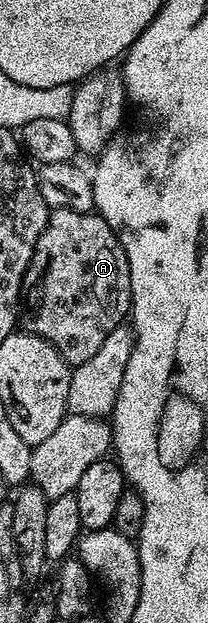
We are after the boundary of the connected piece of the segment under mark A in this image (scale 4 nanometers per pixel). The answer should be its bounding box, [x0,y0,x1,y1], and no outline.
[22,210,132,365]

